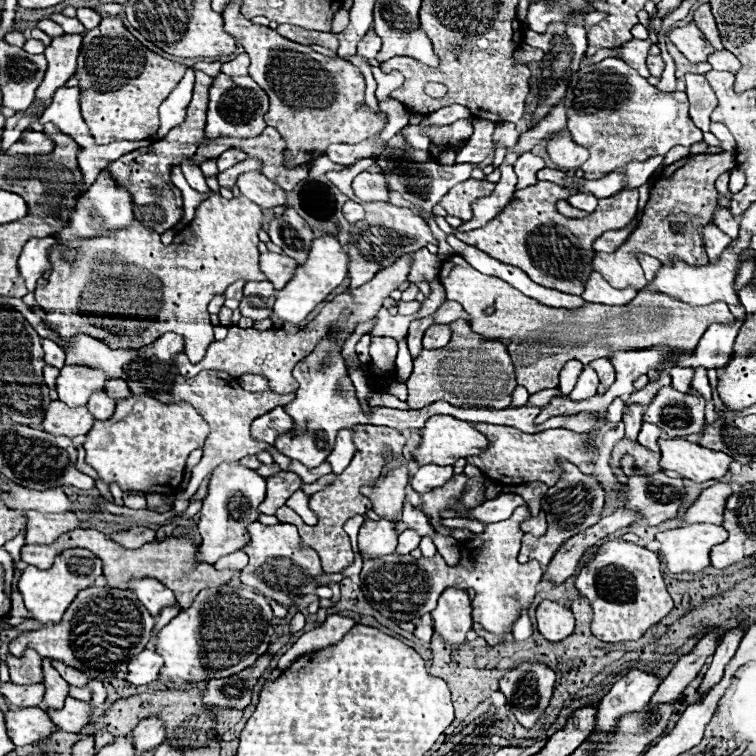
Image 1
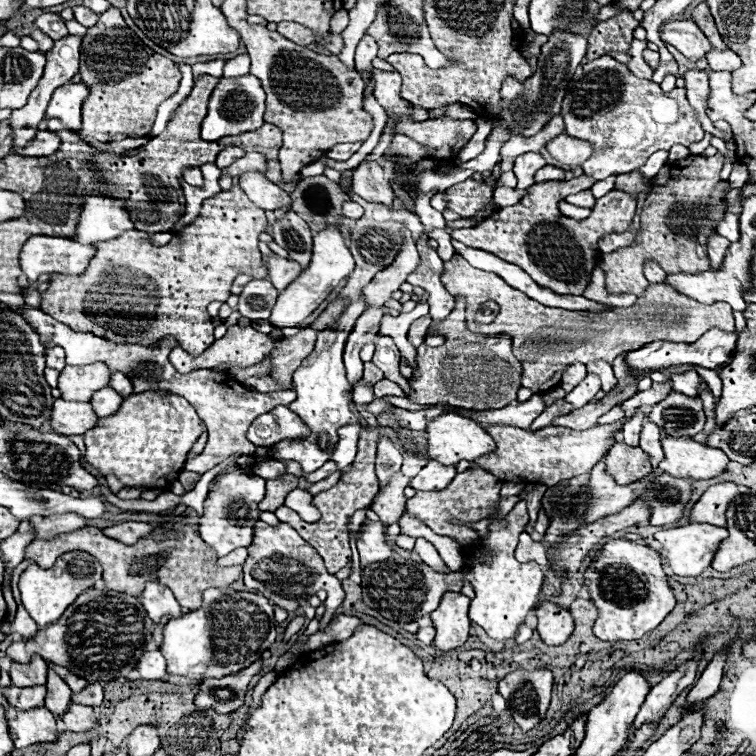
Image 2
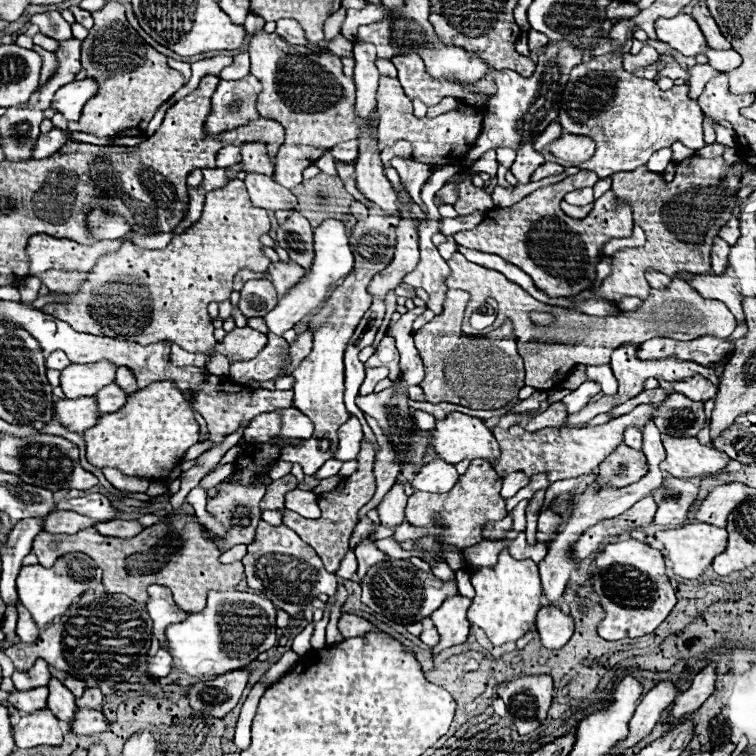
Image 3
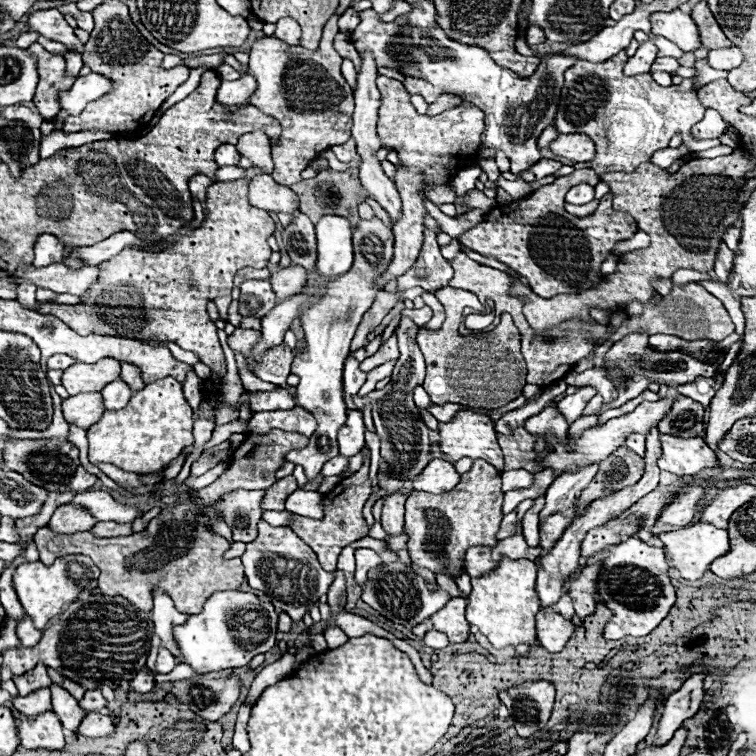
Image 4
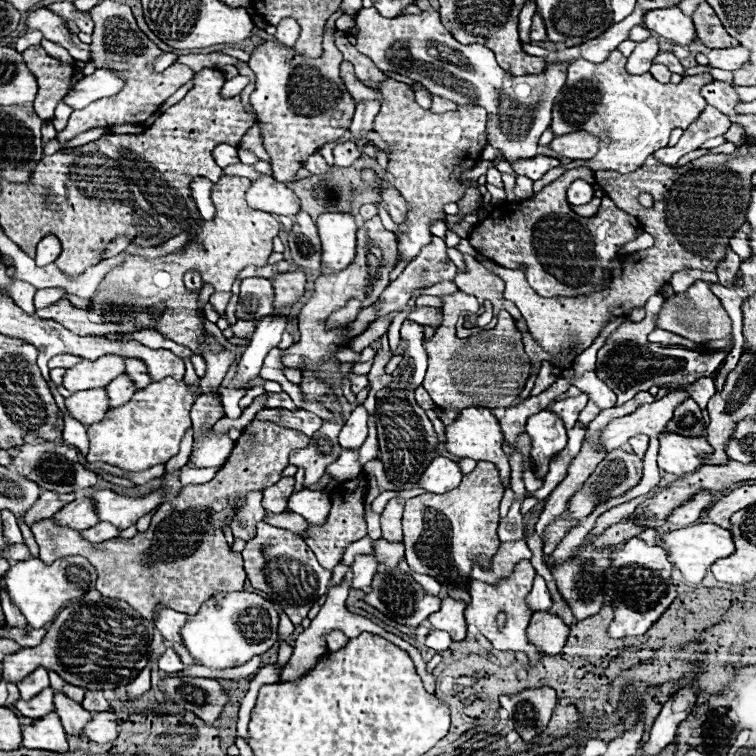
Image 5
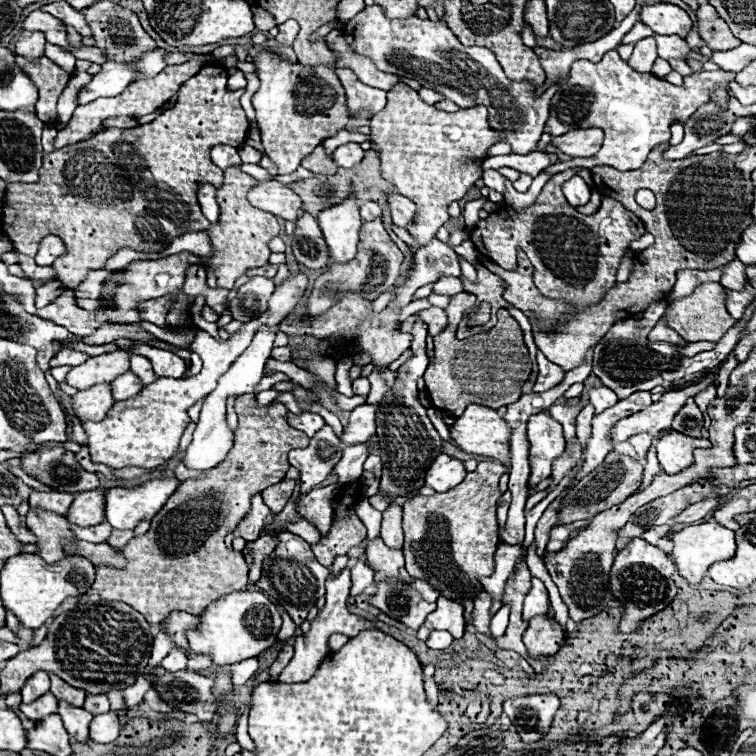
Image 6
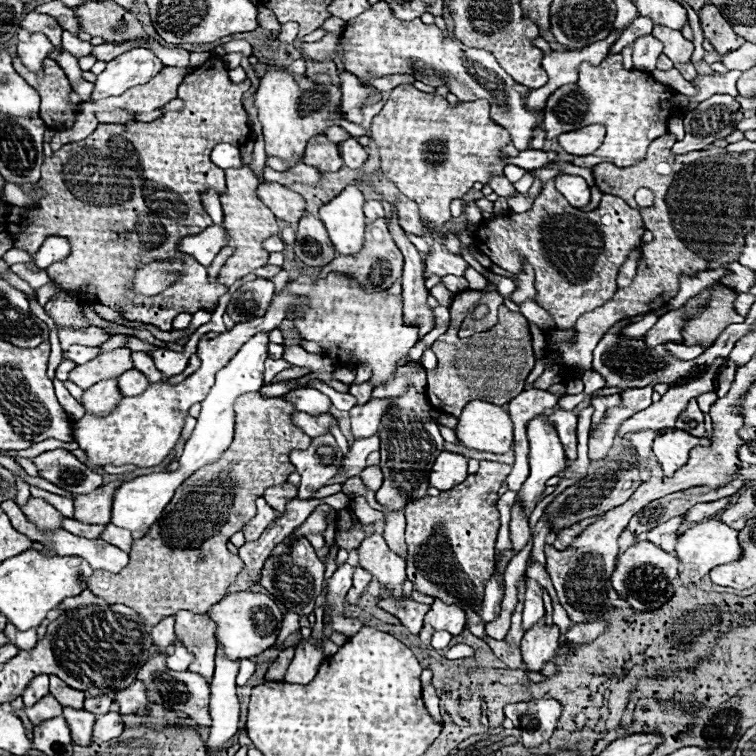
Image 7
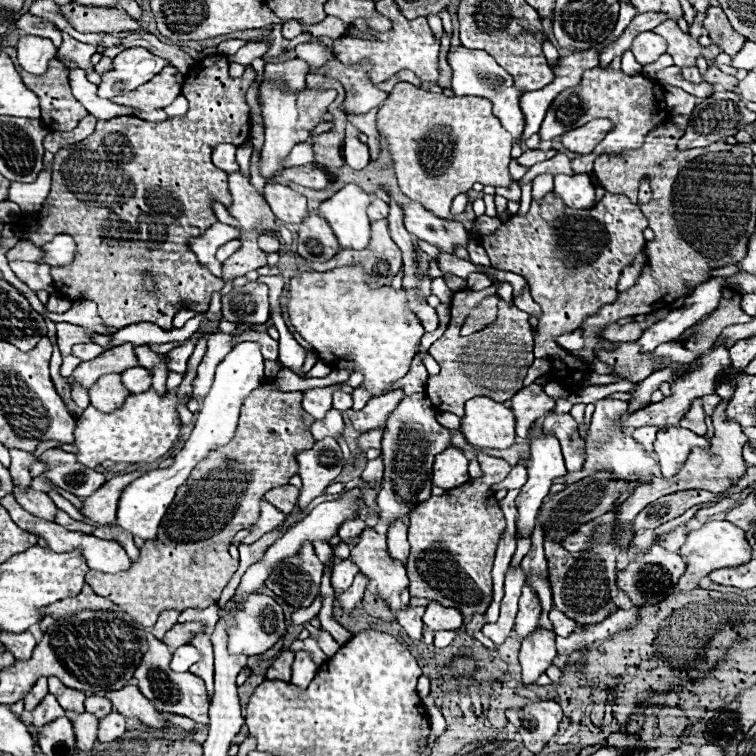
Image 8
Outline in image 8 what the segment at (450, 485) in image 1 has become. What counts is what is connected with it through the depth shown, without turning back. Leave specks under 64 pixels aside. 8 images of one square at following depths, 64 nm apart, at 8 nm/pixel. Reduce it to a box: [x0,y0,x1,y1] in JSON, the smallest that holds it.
[406,450,512,618]

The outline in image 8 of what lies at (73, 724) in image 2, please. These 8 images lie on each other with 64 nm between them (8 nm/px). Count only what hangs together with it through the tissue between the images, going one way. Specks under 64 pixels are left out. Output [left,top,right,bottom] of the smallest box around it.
[98,712,126,742]

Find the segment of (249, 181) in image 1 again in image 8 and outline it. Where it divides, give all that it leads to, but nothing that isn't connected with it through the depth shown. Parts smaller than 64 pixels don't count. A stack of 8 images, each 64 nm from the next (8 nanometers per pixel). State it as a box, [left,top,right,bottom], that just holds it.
[264,184,308,224]

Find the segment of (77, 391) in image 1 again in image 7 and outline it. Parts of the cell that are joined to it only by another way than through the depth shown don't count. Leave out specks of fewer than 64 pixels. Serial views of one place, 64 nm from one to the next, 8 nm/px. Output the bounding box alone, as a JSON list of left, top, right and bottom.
[68,348,134,390]

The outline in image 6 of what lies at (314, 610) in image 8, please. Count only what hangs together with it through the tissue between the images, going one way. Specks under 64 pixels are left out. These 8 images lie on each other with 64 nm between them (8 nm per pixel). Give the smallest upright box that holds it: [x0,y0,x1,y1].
[277,612,296,642]

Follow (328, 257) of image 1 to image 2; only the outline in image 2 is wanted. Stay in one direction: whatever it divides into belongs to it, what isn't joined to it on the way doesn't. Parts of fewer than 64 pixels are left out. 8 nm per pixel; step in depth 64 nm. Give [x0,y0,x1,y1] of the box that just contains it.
[268,226,354,330]

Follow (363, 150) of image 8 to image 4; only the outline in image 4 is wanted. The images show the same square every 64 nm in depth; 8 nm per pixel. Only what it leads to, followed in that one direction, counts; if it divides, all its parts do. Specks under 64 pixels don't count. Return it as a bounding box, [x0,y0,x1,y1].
[332,140,358,164]

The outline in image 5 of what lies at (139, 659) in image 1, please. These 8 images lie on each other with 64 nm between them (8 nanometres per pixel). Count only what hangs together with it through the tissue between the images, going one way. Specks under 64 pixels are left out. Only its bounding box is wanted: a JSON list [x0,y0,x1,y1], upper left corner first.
[158,648,184,674]

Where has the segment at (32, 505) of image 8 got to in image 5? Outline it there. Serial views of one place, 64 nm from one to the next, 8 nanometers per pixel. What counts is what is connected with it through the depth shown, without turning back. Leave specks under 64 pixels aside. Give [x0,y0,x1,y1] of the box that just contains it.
[30,418,310,620]

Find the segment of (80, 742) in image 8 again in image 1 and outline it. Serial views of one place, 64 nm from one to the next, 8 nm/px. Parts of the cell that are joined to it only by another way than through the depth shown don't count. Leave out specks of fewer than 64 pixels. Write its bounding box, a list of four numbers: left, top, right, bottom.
[42,660,68,708]

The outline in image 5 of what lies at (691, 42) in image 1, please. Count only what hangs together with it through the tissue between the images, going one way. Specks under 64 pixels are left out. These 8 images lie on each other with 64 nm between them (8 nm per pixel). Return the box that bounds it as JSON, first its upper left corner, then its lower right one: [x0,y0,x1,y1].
[644,6,696,46]

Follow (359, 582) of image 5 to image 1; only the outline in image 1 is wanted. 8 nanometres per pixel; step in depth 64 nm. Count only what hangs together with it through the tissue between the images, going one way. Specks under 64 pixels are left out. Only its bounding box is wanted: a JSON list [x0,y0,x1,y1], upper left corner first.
[358,520,396,556]

